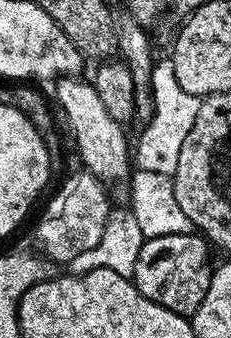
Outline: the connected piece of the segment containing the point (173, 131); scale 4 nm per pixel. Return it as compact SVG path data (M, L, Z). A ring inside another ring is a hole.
M170 56L159 57L155 63L151 86L155 112L152 119L142 128L144 129L138 146L134 148L134 162L137 169L146 172L155 172L171 177L178 166L179 151L182 143L190 134L190 129L197 121L201 99L189 94L178 84L174 73L174 62Z

